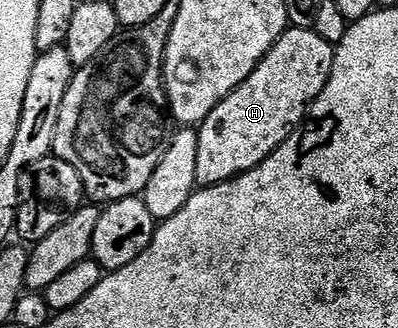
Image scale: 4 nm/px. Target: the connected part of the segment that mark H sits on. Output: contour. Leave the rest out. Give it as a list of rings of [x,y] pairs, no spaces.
[[[287,28],[264,59],[197,126],[198,185],[219,185],[252,171],[277,151],[305,122],[310,105],[332,75],[335,46],[324,43],[313,29]]]

